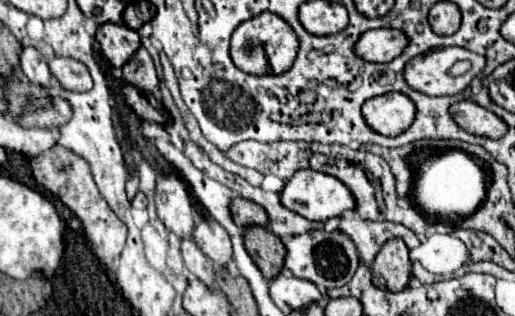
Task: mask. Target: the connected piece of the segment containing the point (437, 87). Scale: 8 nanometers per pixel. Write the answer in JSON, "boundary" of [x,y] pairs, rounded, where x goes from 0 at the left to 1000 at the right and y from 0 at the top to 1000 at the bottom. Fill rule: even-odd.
{"boundary":[[[862,149],[862,155],[843,155],[843,161],[835,161],[835,168],[823,168],[823,174],[804,180],[804,187],[788,206],[784,244],[788,244],[788,256],[792,256],[792,269],[796,269],[800,282],[819,288],[819,294],[827,294],[827,301],[847,301],[847,307],[854,307],[854,301],[885,301],[885,294],[901,288],[901,282],[913,269],[913,256],[917,256],[928,231],[940,225],[940,212],[944,212],[944,180],[936,180],[936,174],[928,174],[928,168],[917,168],[917,161],[901,155],[901,149]],[[897,187],[917,193],[917,218],[913,218],[909,231],[901,231],[901,237],[878,244],[878,237],[870,231],[870,218],[874,218],[885,193],[897,193]]]}

